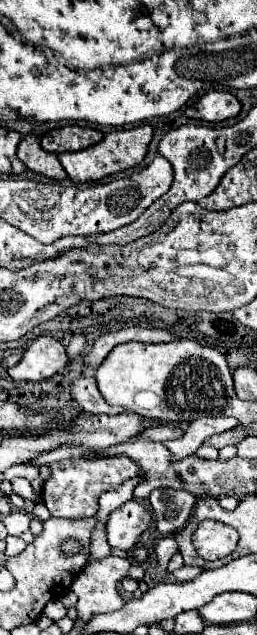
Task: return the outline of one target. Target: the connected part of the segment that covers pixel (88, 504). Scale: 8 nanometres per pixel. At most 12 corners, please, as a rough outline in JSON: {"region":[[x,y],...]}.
{"region":[[127,455],[51,465],[53,517],[94,516],[99,495],[139,475]]}

